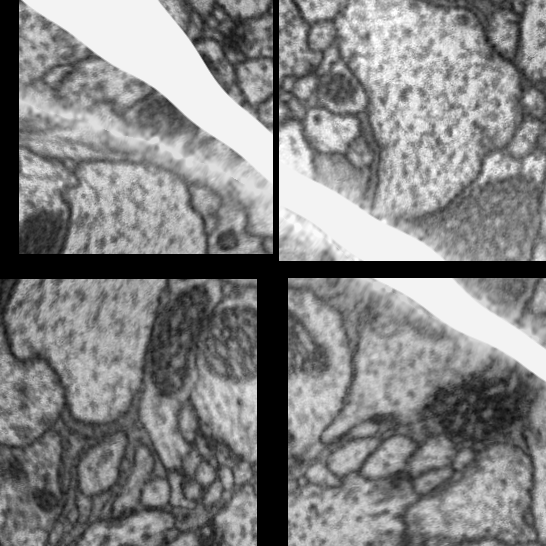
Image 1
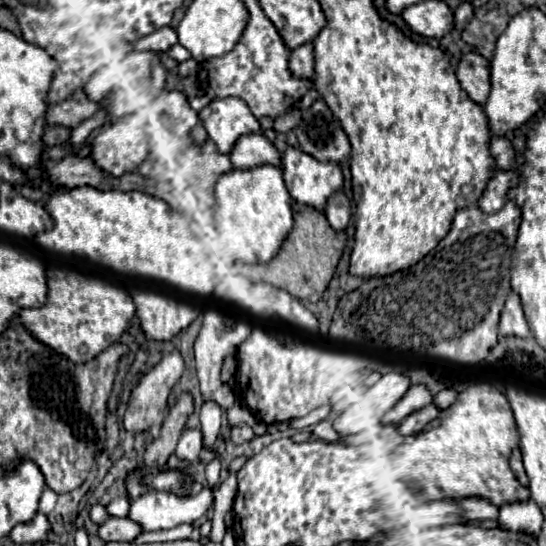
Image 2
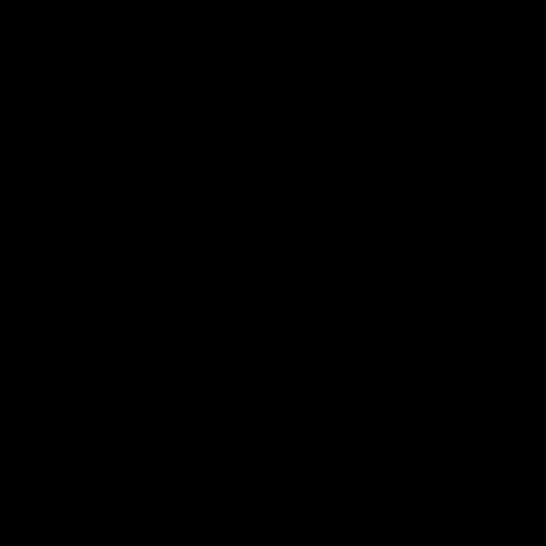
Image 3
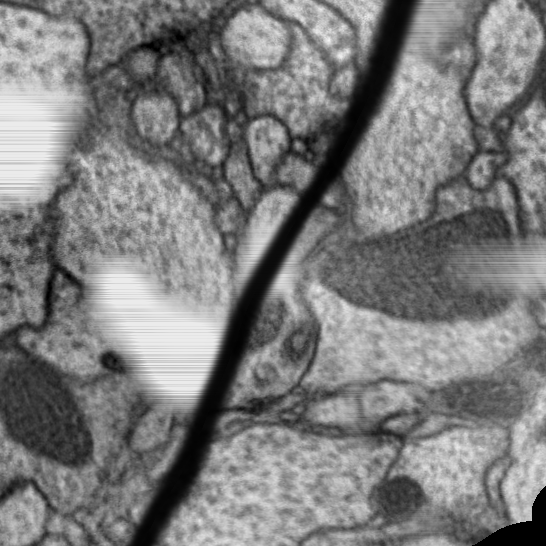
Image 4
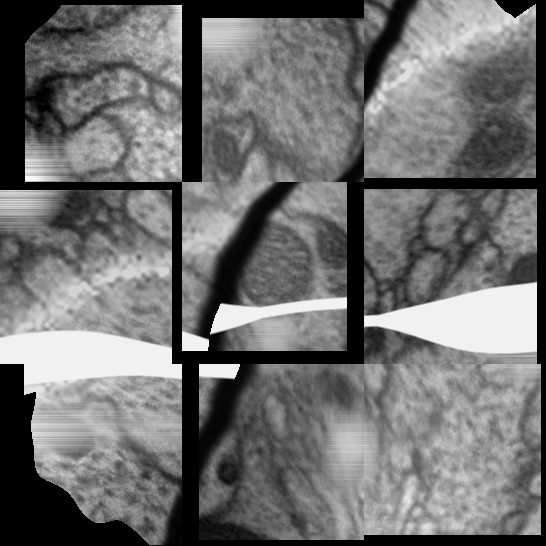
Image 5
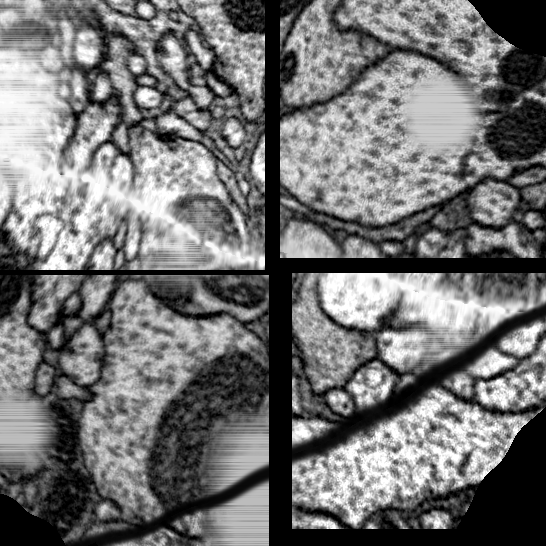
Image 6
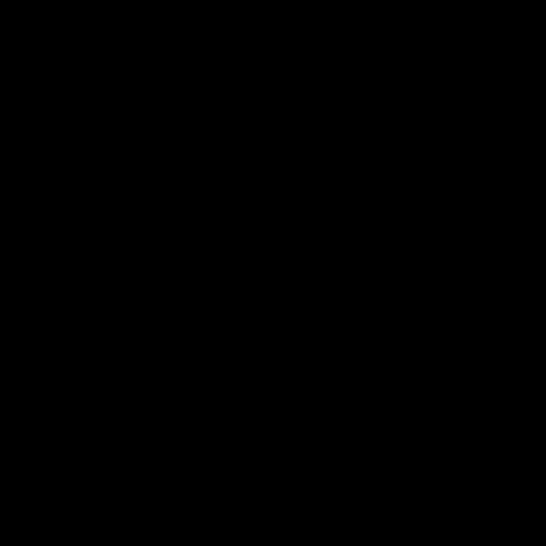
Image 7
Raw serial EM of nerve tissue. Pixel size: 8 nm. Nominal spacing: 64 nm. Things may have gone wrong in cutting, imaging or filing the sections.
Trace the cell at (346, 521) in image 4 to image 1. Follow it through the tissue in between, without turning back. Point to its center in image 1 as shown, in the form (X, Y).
(332, 534)

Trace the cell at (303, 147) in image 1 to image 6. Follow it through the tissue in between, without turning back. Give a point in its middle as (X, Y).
(351, 285)

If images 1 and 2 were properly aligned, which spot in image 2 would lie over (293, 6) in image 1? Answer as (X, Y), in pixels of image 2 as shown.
(272, 34)

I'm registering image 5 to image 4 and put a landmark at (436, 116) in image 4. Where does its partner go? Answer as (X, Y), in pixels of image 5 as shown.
(295, 22)

